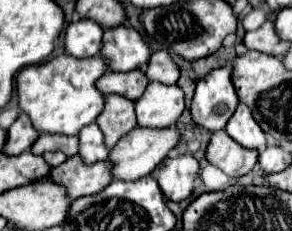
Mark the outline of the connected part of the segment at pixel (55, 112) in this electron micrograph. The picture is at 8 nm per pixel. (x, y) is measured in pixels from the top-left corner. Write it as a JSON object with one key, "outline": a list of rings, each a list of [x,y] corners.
{"outline":[[[68,54],[54,56],[44,64],[34,64],[24,68],[18,78],[18,98],[20,108],[30,116],[38,132],[52,134],[78,134],[84,126],[96,122],[104,110],[104,94],[96,88],[96,80],[108,70],[104,56],[74,58]]]}

